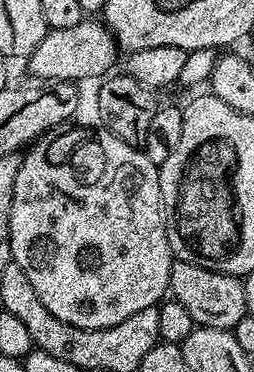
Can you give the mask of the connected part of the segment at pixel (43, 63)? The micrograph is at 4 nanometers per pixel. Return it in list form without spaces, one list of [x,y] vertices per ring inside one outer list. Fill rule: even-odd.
[[[86,18],[79,26],[67,26],[67,30],[50,28],[45,33],[43,42],[27,57],[29,72],[34,81],[46,80],[93,80],[105,78],[114,71],[113,63],[117,60],[119,49],[109,29],[97,18]]]

